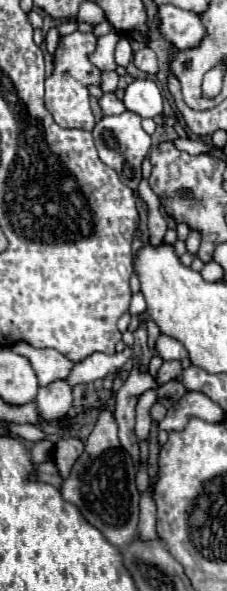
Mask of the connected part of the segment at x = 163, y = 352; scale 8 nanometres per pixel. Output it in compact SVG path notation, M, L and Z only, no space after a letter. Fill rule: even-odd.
M165 334L159 336L159 340L155 344L155 352L159 352L159 356L163 360L179 360L183 364L183 368L191 366L189 352L185 350L185 346L181 346L181 342L177 342L175 338L169 338Z

